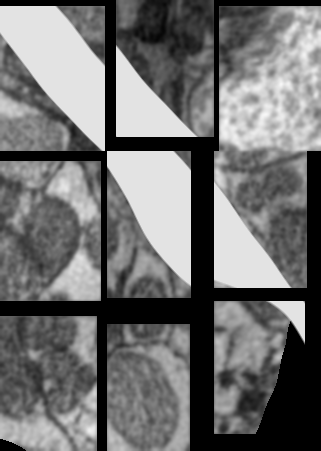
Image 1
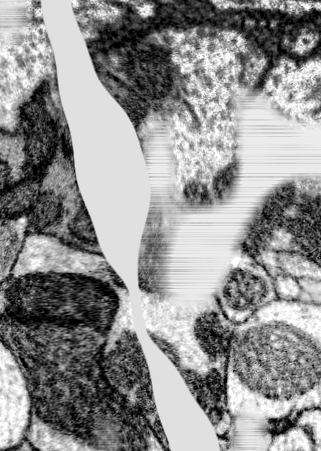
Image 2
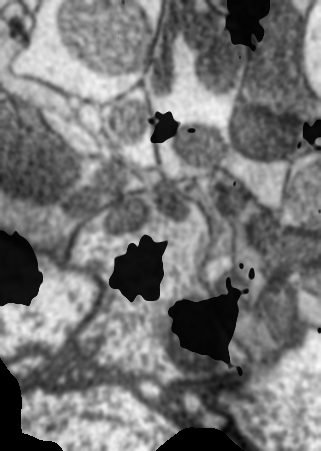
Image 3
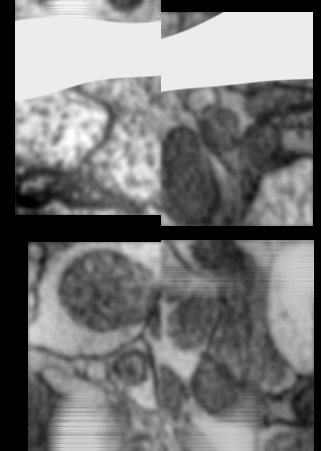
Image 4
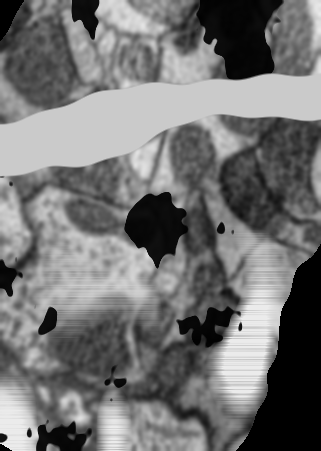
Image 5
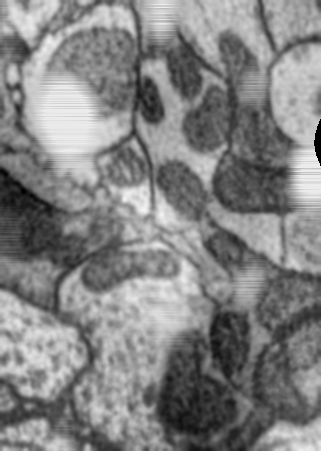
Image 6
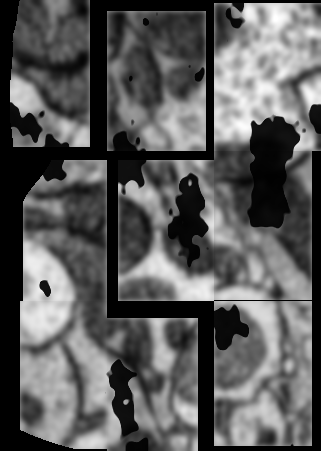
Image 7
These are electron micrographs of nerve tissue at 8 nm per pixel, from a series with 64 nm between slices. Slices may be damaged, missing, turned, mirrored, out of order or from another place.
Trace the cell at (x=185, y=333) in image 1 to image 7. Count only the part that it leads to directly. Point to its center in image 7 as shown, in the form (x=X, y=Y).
(x=256, y=270)

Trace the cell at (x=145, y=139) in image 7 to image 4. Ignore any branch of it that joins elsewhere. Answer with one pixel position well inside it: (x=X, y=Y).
(x=205, y=98)

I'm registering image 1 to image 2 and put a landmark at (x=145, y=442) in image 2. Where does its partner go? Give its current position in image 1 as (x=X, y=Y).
(x=28, y=402)

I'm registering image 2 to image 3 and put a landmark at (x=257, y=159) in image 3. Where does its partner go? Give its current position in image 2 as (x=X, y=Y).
(x=52, y=270)

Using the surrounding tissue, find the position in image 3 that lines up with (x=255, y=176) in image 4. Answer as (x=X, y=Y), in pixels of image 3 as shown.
(x=280, y=361)

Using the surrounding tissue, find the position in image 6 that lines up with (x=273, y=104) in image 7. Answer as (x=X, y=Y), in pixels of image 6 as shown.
(x=109, y=330)

